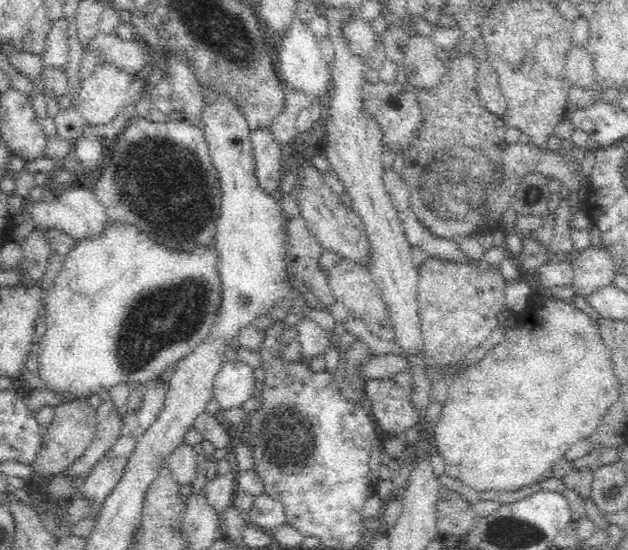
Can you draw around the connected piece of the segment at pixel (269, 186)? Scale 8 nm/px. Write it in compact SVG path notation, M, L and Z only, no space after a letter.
M258 128L251 133L252 161L254 176L258 186L268 194L280 195L280 182L283 176L280 147L272 138L268 128Z

